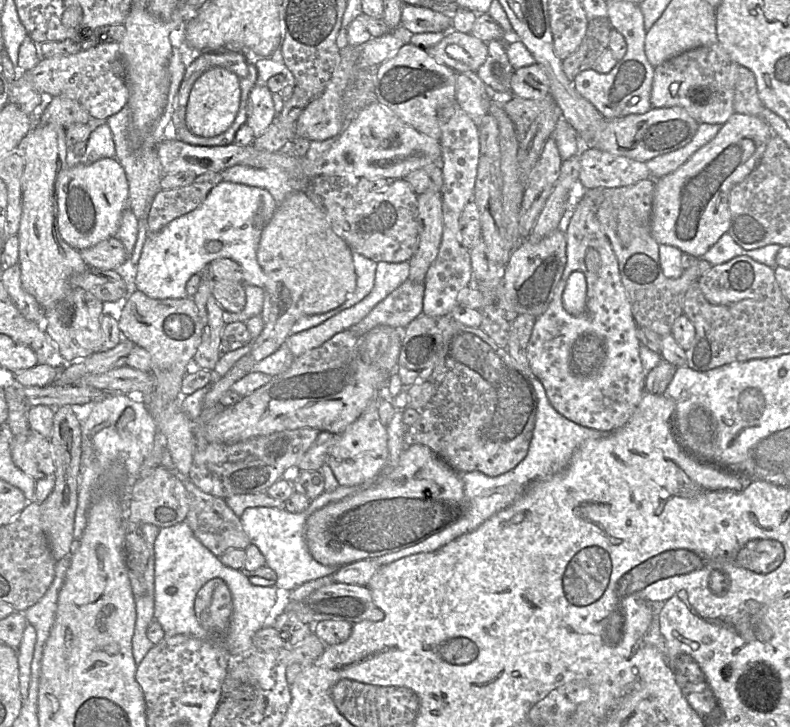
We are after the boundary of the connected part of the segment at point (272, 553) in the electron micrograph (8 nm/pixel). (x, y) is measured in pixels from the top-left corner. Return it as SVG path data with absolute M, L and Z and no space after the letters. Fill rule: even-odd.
M369 483L354 486L339 485L332 492L324 491L312 500L308 508L301 513L290 513L285 509L270 507L247 508L239 518L251 544L257 546L265 558L266 566L277 575L276 589L293 591L302 584L331 575L341 566L325 566L318 563L310 554L305 539L305 524L308 517L326 504L352 496L362 491Z

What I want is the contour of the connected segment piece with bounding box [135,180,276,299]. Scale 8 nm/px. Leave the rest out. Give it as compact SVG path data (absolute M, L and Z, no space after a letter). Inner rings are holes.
M221 181L219 182L212 190L209 192L205 200L193 211L174 219L170 223L168 223L161 231L159 231L155 235L148 235L144 245L142 247L141 253L138 256L136 260L136 277L135 277L135 285L136 285L136 290L141 291L144 293L146 296L152 299L181 299L181 298L186 298L188 297L186 293L186 283L190 279L190 277L194 274L201 274L204 272L209 264L220 258L229 258L237 262L243 269L244 269L244 283L243 284L248 284L251 286L256 286L261 289L265 287L265 274L261 268L261 266L258 263L257 260L257 250L258 250L258 245L260 241L260 237L262 234L262 231L264 228L268 225L270 220L272 219L274 213L276 211L276 203L271 195L271 193L266 190L262 189L259 187L253 187L253 186L248 186L244 184L238 184L238 183L233 183L233 182L226 182L226 181ZM212 241L218 241L221 243L221 249L217 252L210 252L207 249L207 245L210 244Z

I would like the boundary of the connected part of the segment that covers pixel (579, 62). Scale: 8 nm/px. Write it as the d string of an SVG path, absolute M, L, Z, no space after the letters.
M608 17L588 21L586 34L577 50L562 60L563 71L571 81L584 70L591 69L601 54L608 49L611 24Z

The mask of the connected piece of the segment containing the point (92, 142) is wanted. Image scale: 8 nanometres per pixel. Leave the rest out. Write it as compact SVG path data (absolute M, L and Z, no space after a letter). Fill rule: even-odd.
M106 121L98 122L98 124L86 140L86 150L83 155L77 156L73 147L67 148L66 167L71 168L79 164L91 164L102 158L115 157L115 144L109 125Z

